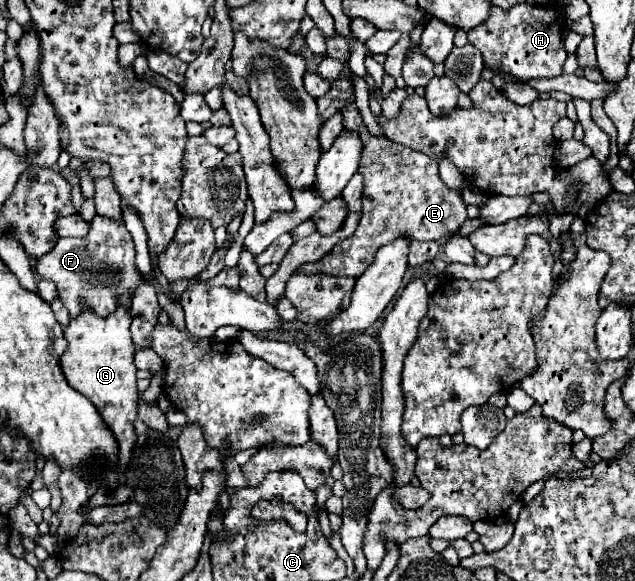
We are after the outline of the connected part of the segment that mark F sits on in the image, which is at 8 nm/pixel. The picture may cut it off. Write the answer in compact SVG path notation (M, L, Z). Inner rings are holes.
M96 214L90 222L90 232L84 238L60 238L48 254L36 260L34 270L40 278L52 280L58 286L58 296L70 316L80 314L82 300L100 316L108 316L116 308L116 302L128 306L134 290L140 284L134 254L134 242L128 230L118 222Z

